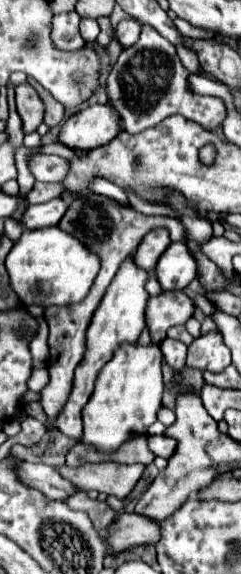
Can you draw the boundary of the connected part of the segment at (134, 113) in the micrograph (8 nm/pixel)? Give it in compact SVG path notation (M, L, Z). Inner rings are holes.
M143 24L137 44L121 52L107 78L109 104L119 112L125 130L129 134L143 132L147 130L147 126L155 126L171 114L181 114L201 124L205 130L215 130L217 126L221 126L221 122L225 120L225 104L219 98L189 92L187 76L175 76L175 74L185 74L185 68L175 52L175 46L167 44L167 40L159 36L155 28ZM163 86L171 86L177 90L163 90Z

